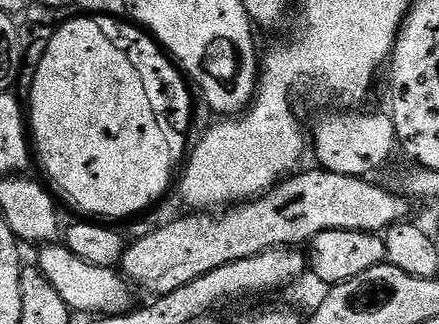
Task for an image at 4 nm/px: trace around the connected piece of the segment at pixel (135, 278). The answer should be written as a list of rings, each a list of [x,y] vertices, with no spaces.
[[[314,168],[306,174],[294,173],[286,180],[282,180],[272,190],[247,202],[228,207],[224,212],[214,216],[209,212],[189,212],[186,218],[177,218],[142,238],[130,241],[125,247],[125,255],[119,263],[122,275],[138,291],[146,290],[149,296],[170,294],[195,280],[199,276],[207,276],[207,272],[215,272],[215,268],[223,268],[223,264],[231,264],[235,260],[247,260],[256,254],[268,250],[282,248],[301,248],[312,243],[319,232],[367,232],[368,234],[381,234],[398,222],[406,221],[410,217],[410,199],[402,198],[392,189],[384,190],[376,186],[369,178],[356,178],[343,176],[339,172]]]

